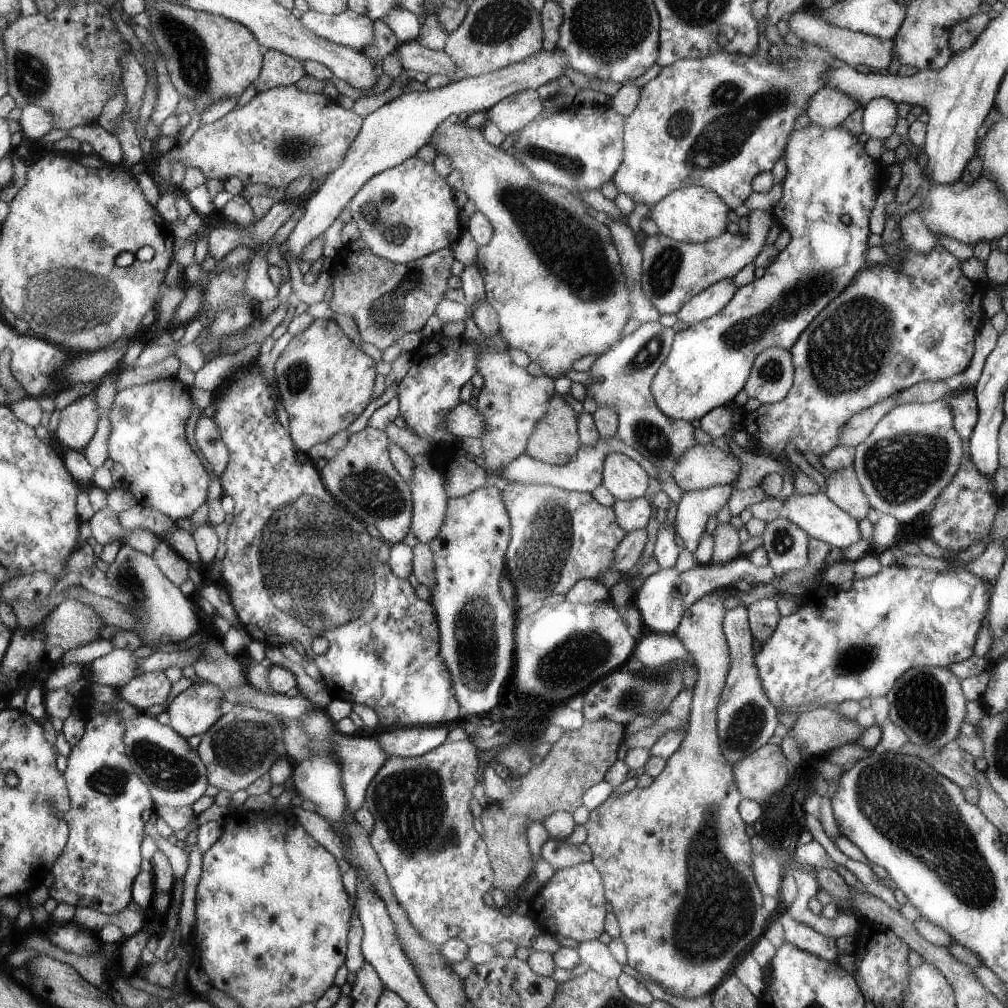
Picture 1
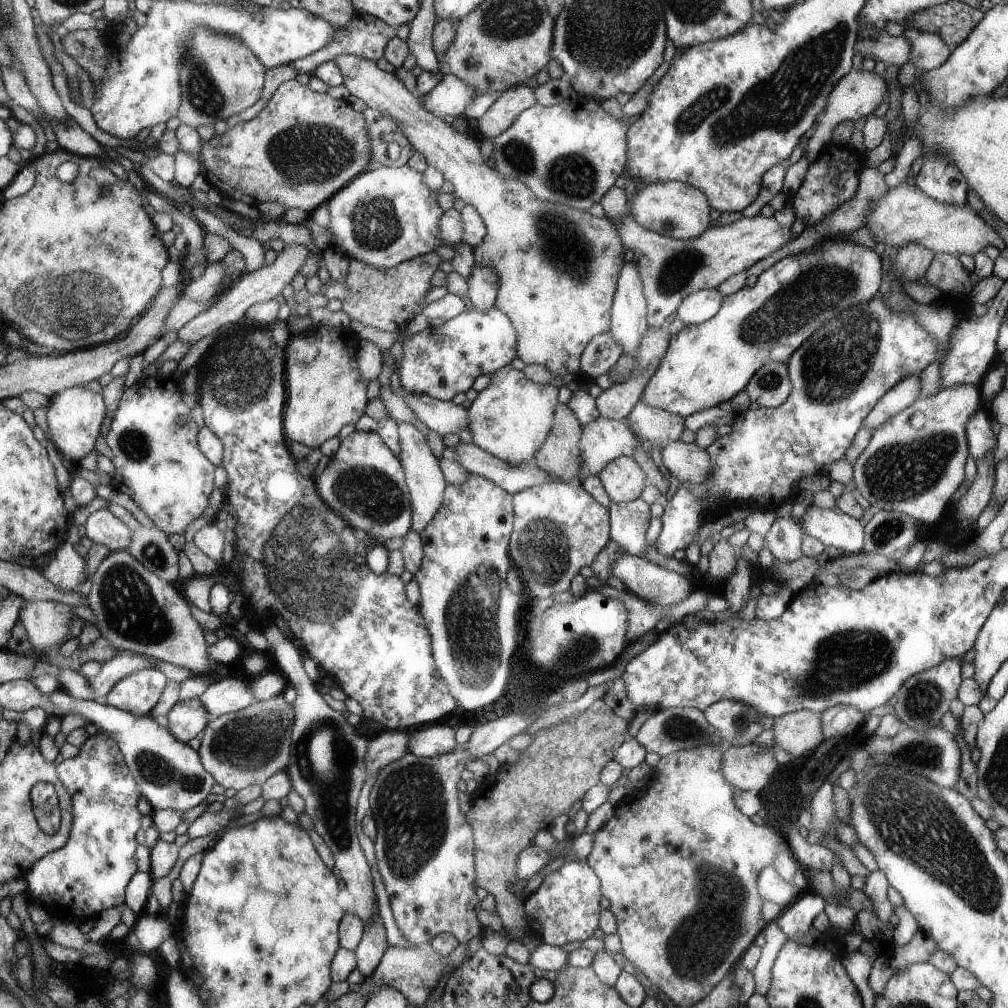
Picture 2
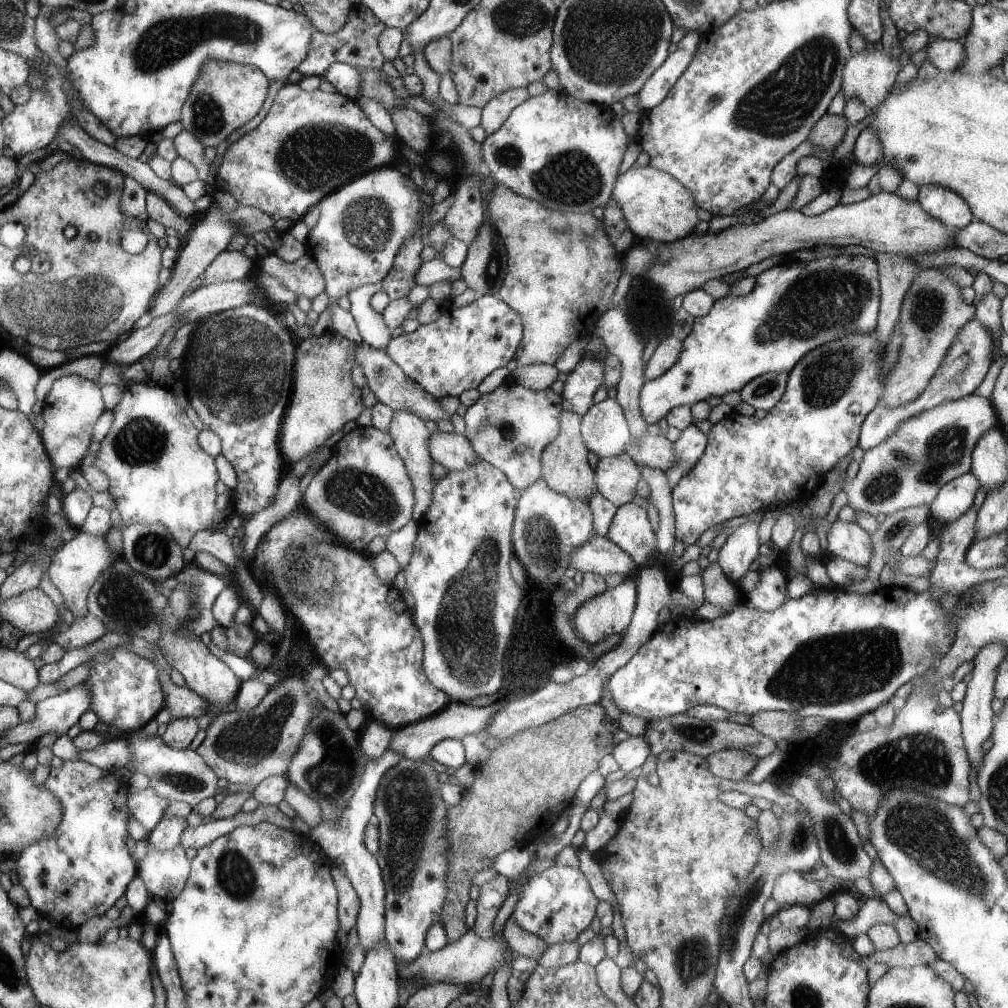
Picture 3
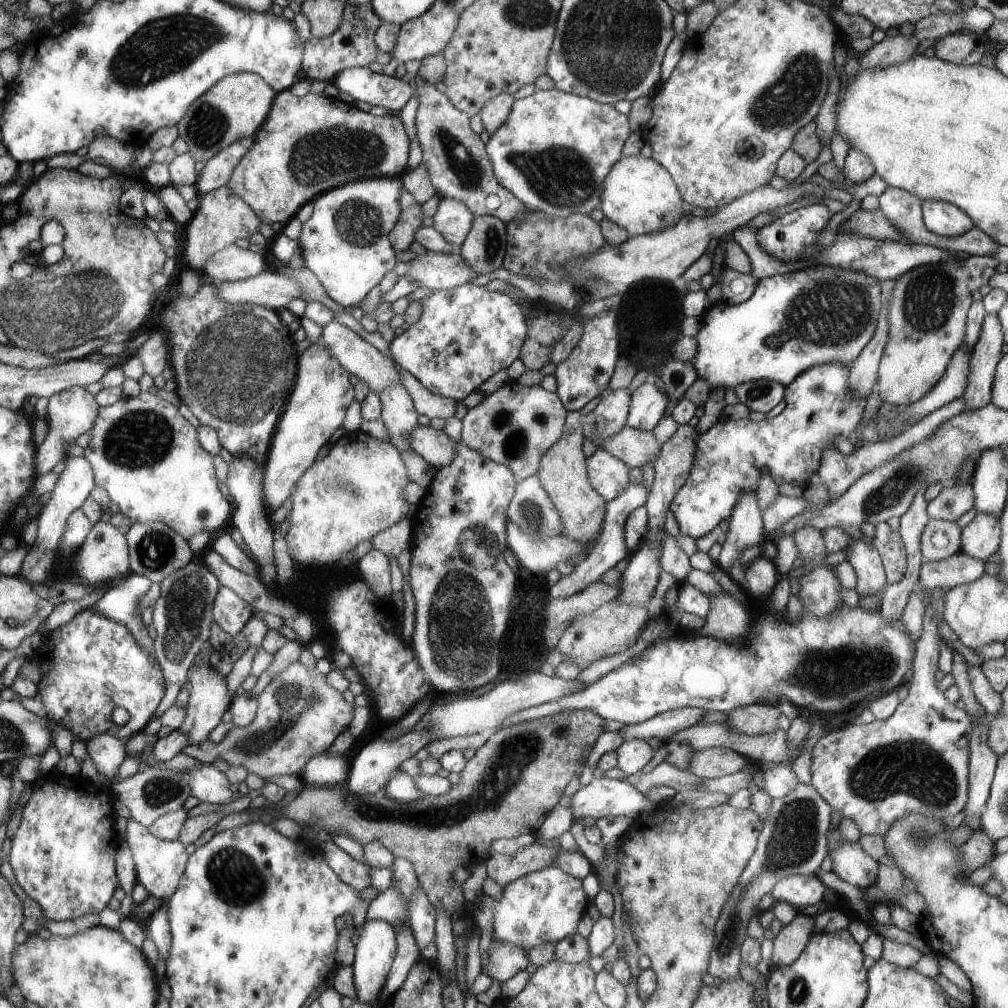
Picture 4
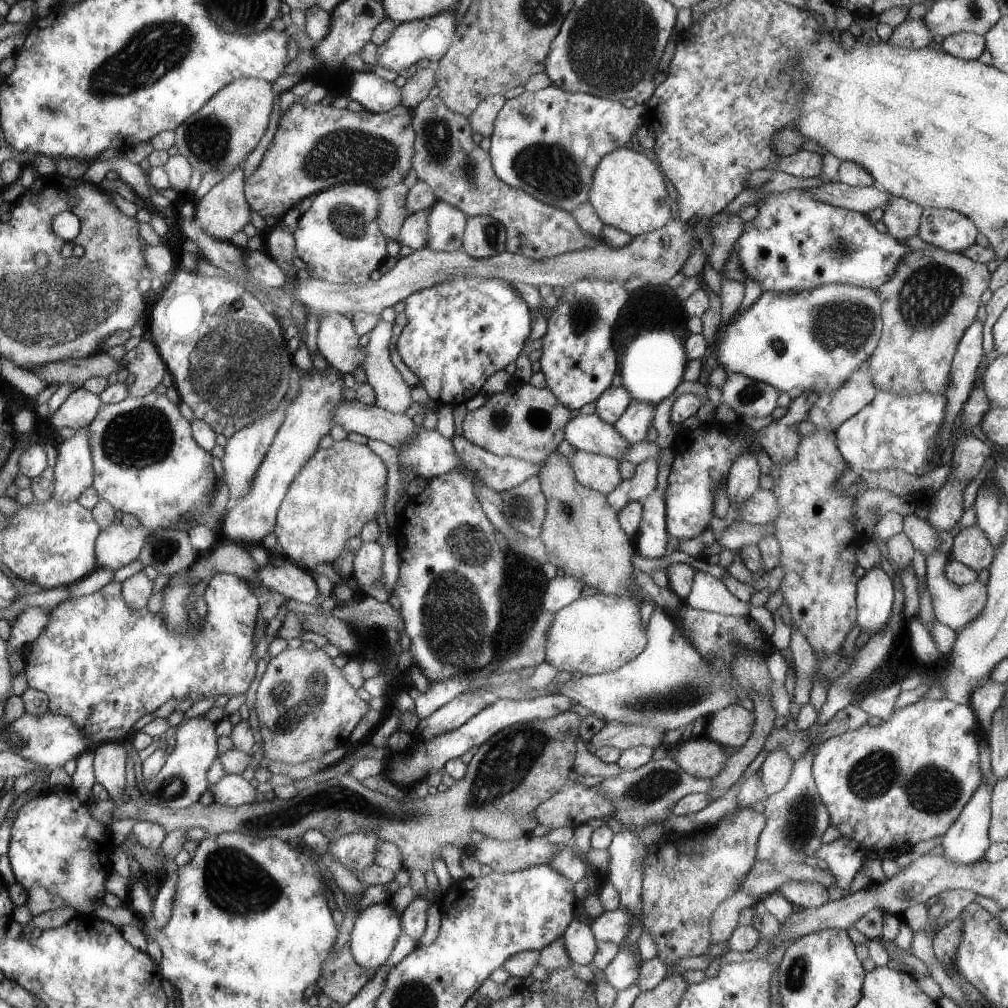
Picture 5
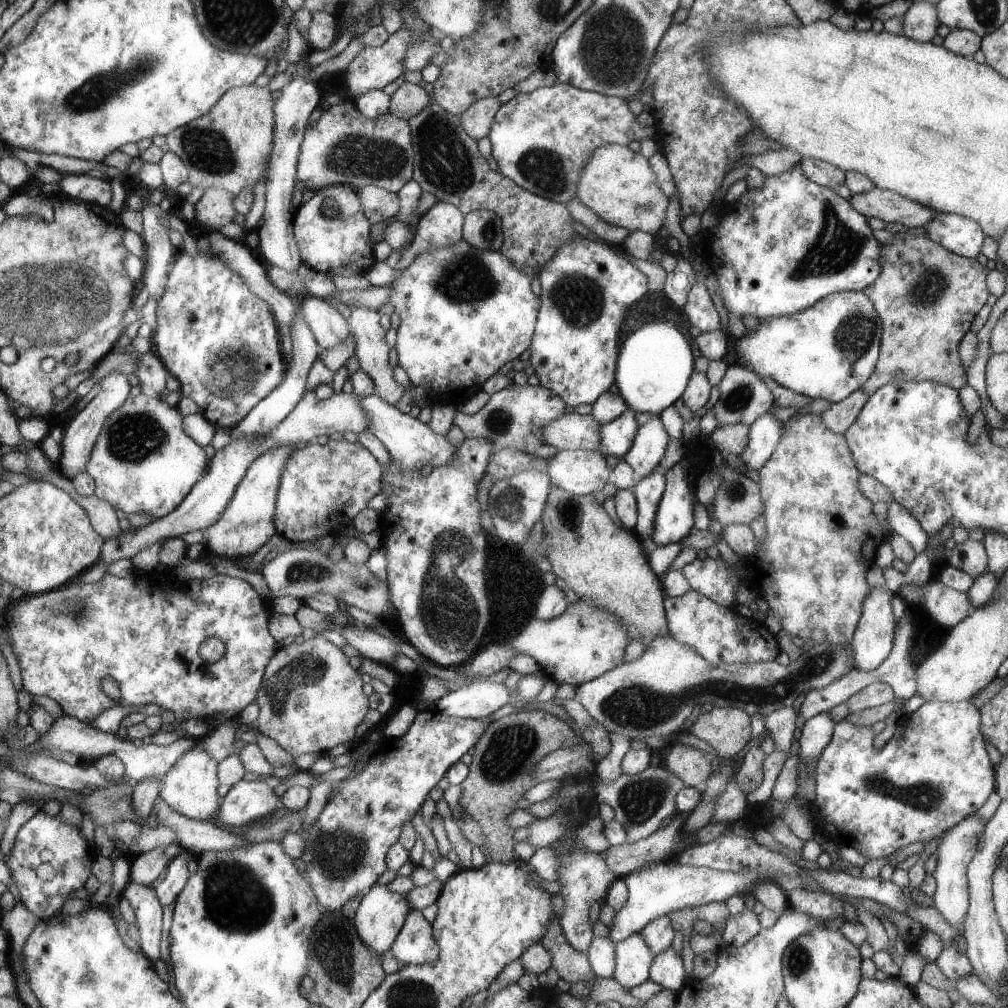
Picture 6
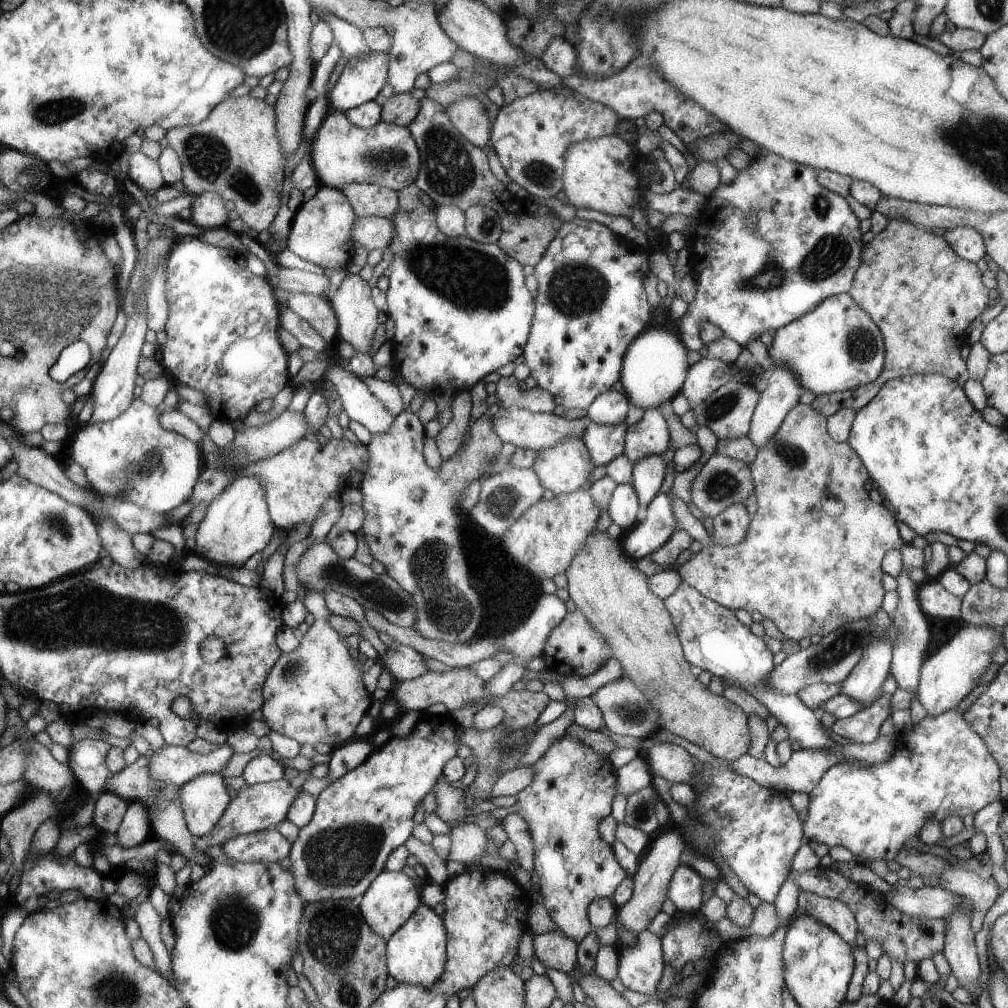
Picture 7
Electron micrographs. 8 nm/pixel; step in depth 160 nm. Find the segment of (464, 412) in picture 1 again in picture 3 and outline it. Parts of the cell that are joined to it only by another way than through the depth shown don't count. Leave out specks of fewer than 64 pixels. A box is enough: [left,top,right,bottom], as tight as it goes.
[355,342,450,422]

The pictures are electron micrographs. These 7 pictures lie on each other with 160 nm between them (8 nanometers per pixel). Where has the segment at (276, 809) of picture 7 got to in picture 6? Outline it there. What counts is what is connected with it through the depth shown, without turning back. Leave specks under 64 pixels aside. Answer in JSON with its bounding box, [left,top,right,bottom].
[154,780,278,907]

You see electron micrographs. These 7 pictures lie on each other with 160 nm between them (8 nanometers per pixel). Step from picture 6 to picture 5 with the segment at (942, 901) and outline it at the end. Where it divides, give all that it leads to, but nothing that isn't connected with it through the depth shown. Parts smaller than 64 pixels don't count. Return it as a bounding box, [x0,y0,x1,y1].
[942,778,993,863]

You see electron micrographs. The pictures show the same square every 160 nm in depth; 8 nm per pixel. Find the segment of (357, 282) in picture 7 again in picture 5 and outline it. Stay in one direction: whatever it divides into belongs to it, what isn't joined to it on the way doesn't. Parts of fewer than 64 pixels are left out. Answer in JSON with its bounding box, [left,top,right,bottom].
[364,320,414,415]

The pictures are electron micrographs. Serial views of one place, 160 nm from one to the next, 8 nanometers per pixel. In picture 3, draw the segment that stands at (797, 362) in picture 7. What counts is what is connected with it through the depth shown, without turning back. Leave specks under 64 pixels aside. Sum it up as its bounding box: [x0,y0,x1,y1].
[639,255,881,424]

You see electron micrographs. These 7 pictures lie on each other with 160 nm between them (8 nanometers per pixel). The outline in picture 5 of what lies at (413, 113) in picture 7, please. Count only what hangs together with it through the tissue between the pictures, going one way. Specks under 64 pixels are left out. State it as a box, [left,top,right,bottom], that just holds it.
[401,66,437,111]

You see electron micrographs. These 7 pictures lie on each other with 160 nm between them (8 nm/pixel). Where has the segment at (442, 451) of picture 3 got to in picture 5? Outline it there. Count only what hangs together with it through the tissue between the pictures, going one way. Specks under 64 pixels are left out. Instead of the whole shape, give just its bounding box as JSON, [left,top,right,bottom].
[335,399,417,448]

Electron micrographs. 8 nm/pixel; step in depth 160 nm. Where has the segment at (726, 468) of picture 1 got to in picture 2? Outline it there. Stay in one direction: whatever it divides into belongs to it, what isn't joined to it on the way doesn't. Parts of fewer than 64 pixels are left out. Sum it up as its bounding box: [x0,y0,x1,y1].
[661,441,713,485]

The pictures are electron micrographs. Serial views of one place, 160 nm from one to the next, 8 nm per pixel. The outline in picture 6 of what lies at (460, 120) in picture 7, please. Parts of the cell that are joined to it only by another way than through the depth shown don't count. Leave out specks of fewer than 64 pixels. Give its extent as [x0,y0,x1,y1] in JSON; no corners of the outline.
[460,97,502,141]

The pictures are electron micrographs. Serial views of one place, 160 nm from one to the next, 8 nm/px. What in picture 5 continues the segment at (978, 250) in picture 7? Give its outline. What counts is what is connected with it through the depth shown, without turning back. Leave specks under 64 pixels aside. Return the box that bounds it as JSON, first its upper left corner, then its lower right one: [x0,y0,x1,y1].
[919,209,978,253]

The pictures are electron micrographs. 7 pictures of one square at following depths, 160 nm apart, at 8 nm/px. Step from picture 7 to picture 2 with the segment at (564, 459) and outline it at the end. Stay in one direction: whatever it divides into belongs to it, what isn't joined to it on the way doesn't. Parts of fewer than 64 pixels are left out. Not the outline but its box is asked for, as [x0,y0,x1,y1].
[598,457,647,503]

